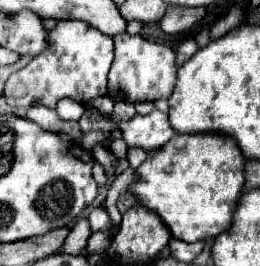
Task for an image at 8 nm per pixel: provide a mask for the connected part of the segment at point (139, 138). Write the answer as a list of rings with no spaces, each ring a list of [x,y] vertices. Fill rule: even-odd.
[[[152,110],[146,116],[136,114],[132,120],[122,122],[120,130],[128,146],[138,146],[146,152],[162,148],[174,136],[174,130],[168,122],[168,114],[160,110]]]

